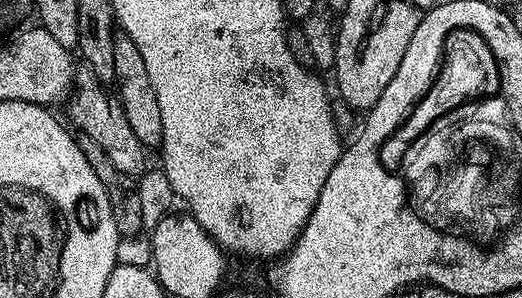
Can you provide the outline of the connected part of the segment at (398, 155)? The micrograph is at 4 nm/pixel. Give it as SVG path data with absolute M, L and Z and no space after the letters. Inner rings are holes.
M473 30L450 32L445 40L439 69L429 90L409 109L412 111L409 112L408 119L381 144L378 152L381 165L391 172L399 171L403 167L410 144L414 144L414 140L427 134L441 120L447 119L449 117L447 114L451 110L456 110L459 106L482 97L483 94L499 95L502 90L500 69L502 69L501 63L494 60L494 52L490 52L490 44L486 44L486 40L478 36L478 32Z

